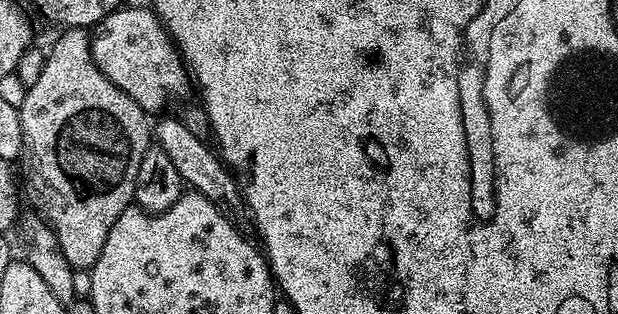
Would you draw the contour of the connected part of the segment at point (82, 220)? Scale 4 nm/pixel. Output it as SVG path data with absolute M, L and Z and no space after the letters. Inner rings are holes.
M65 28L61 33L64 34L53 43L52 50L47 50L41 75L32 86L25 88L24 98L18 107L22 119L22 151L18 169L28 173L28 197L32 200L33 207L37 209L33 210L45 224L51 226L54 235L57 236L58 245L62 249L62 255L76 271L81 271L81 269L88 271L98 259L98 255L102 255L106 235L110 235L110 227L114 227L118 215L122 215L122 211L126 211L133 204L134 183L138 179L138 163L142 163L142 155L146 155L150 144L150 117L142 107L138 107L138 103L134 103L134 99L130 99L130 95L126 95L126 91L114 87L114 83L110 83L110 79L102 75L102 71L92 58L92 39L88 29Z

